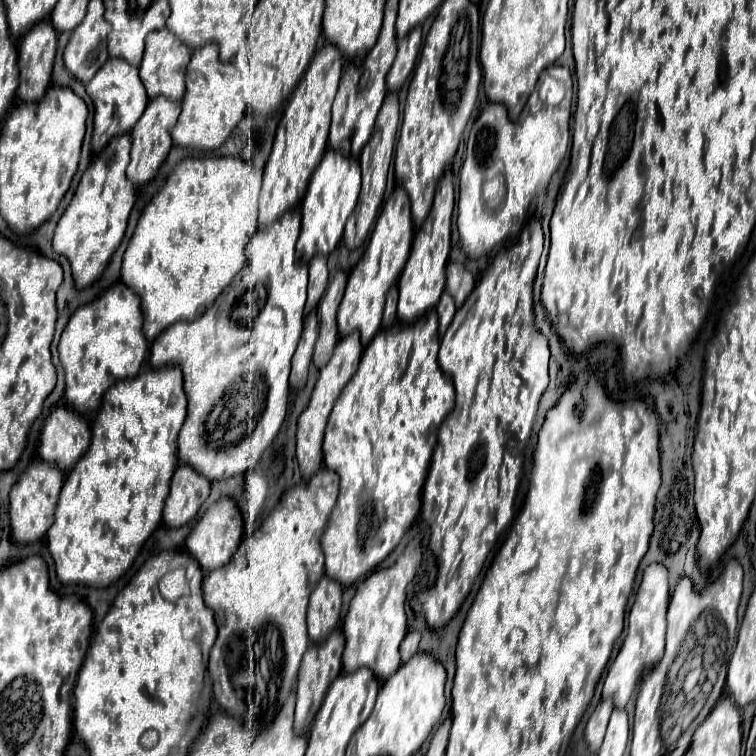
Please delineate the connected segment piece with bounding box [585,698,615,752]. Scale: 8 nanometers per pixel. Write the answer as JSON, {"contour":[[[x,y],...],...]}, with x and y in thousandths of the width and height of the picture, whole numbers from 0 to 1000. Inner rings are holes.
{"contour":[[[806,923],[806,926],[795,926],[795,929],[790,931],[787,942],[782,944],[782,950],[779,950],[779,955],[776,955],[776,963],[774,963],[774,981],[779,984],[782,995],[790,995],[790,992],[792,992],[811,937],[813,937],[813,931],[808,929],[808,923]]]}

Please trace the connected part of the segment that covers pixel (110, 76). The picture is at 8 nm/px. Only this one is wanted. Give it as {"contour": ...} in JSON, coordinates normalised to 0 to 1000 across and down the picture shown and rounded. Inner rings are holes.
{"contour":[[[144,77],[131,90],[131,98],[126,98],[126,103],[112,114],[112,119],[120,127],[123,140],[126,140],[126,169],[123,169],[123,183],[120,183],[126,201],[131,201],[144,188],[144,183],[173,175],[173,169],[187,156],[197,135],[192,116],[184,106],[184,93],[173,87],[171,82],[163,82],[160,77]]]}

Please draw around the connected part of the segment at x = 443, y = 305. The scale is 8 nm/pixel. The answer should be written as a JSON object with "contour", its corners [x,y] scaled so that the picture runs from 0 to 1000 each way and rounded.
{"contour":[[[586,386],[583,397],[578,402],[578,415],[581,415],[581,444],[586,444],[591,431],[599,423],[599,415],[602,415],[602,399],[599,399],[599,392],[594,386]]]}

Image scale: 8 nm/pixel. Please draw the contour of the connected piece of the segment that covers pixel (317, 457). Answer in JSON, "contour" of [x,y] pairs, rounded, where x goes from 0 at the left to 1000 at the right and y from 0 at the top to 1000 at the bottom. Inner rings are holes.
{"contour":[[[464,439],[462,444],[448,450],[448,455],[440,463],[438,476],[422,492],[419,508],[414,513],[414,521],[411,521],[411,529],[409,529],[403,545],[396,550],[393,608],[396,608],[396,619],[398,619],[398,627],[401,627],[403,635],[409,635],[425,619],[425,585],[427,585],[427,569],[430,569],[430,561],[433,561],[433,550],[435,550],[435,545],[440,540],[443,526],[454,516],[454,511],[462,505],[462,500],[470,495],[475,474],[478,474],[478,466],[480,466],[480,458],[475,452],[475,439]]]}

